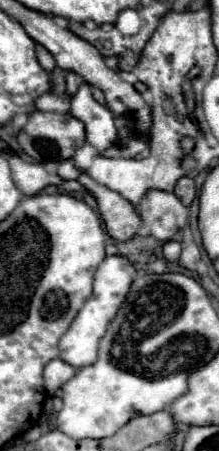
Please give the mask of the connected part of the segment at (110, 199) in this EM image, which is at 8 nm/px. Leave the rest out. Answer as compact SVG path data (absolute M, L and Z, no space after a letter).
M95 193L95 199L105 219L107 233L115 241L133 239L133 235L137 233L137 227L141 225L141 219L135 207L119 193Z

